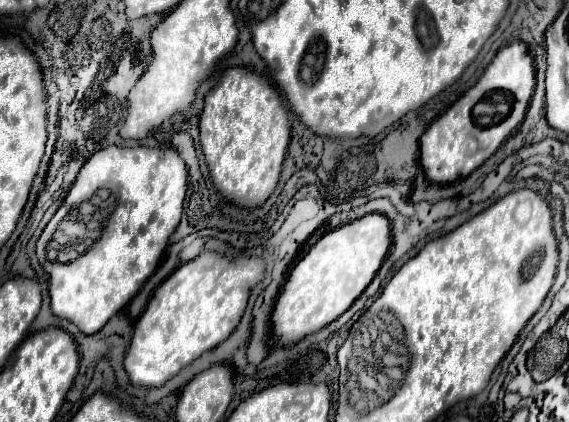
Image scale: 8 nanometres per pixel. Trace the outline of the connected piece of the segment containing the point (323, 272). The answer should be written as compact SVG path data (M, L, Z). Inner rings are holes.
M380 213L364 215L348 225L326 233L302 257L288 275L288 281L274 305L274 337L278 345L290 347L302 337L320 331L338 319L370 285L382 267L392 243L390 221Z

